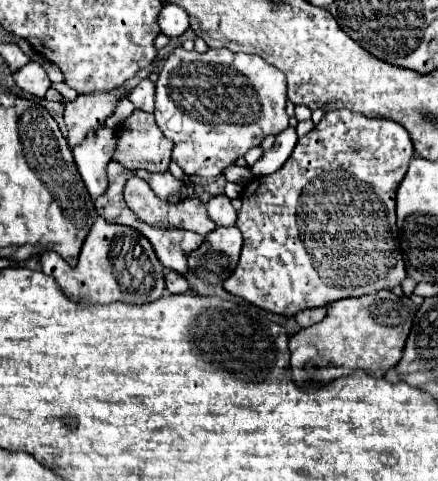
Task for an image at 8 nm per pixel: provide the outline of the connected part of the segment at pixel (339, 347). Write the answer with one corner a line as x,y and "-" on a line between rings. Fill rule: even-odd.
377,291
363,297
339,299
327,307
323,321
301,329
289,339
293,381
297,385
317,381
329,383
355,369
381,371
395,367
401,359
405,339
413,323
413,301
409,297
397,297
391,291
-
313,365
317,371
305,375
305,367
-
299,373
299,375
295,375

